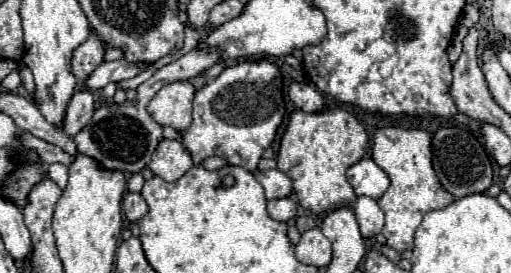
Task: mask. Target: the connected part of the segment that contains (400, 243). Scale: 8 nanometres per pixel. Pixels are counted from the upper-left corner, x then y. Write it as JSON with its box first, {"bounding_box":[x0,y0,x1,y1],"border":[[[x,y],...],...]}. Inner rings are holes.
{"bounding_box":[372,127,454,253],"border":[[[382,127],[374,131],[372,137],[372,161],[384,169],[390,177],[388,191],[378,199],[378,205],[386,213],[386,225],[382,235],[386,243],[402,253],[414,247],[414,231],[422,223],[424,213],[432,209],[442,209],[452,203],[454,197],[440,185],[432,167],[432,133],[424,129],[404,129],[404,127]]]}

